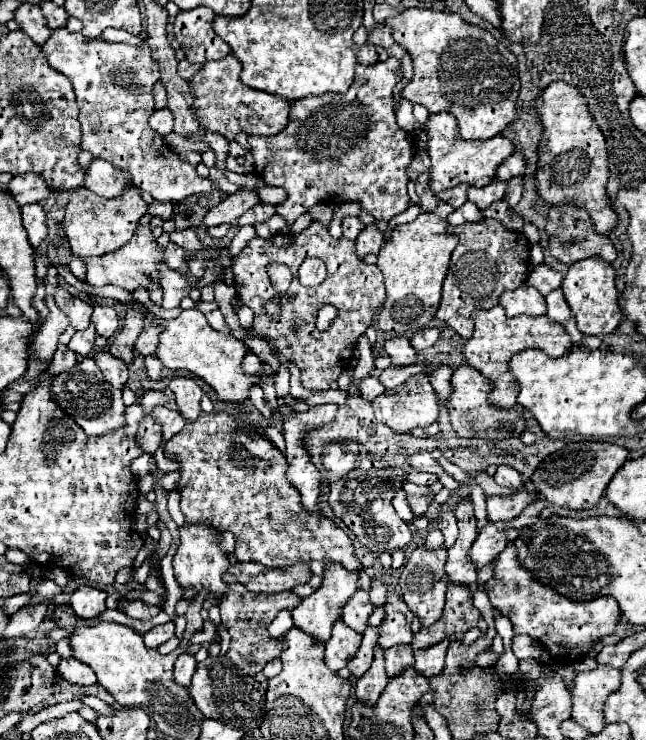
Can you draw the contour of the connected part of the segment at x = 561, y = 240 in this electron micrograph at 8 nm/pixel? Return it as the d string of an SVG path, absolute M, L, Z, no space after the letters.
M557 204L549 212L547 222L547 236L549 236L549 252L563 264L573 264L583 258L591 256L603 256L607 262L613 262L617 258L617 250L609 236L601 236L593 230L593 220L589 218L587 210L575 206L575 204Z

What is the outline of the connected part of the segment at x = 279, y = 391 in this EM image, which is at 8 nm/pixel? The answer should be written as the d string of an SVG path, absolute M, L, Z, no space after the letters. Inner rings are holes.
M283 365L280 366L278 375L276 376L275 388L276 388L276 397L285 398L289 394L290 388L290 373L288 369Z

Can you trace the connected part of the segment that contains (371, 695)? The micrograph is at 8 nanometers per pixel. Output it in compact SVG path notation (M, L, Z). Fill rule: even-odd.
M381 646L375 648L375 660L365 676L361 676L355 684L355 696L363 704L377 704L377 698L381 696L381 690L387 686L387 674L383 668L383 650Z

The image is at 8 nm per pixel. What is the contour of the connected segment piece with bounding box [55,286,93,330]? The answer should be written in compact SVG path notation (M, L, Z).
M61 286L55 292L55 302L69 316L73 328L85 330L89 326L89 318L91 318L91 312L93 312L93 306L89 302L73 296L69 290L65 290Z

